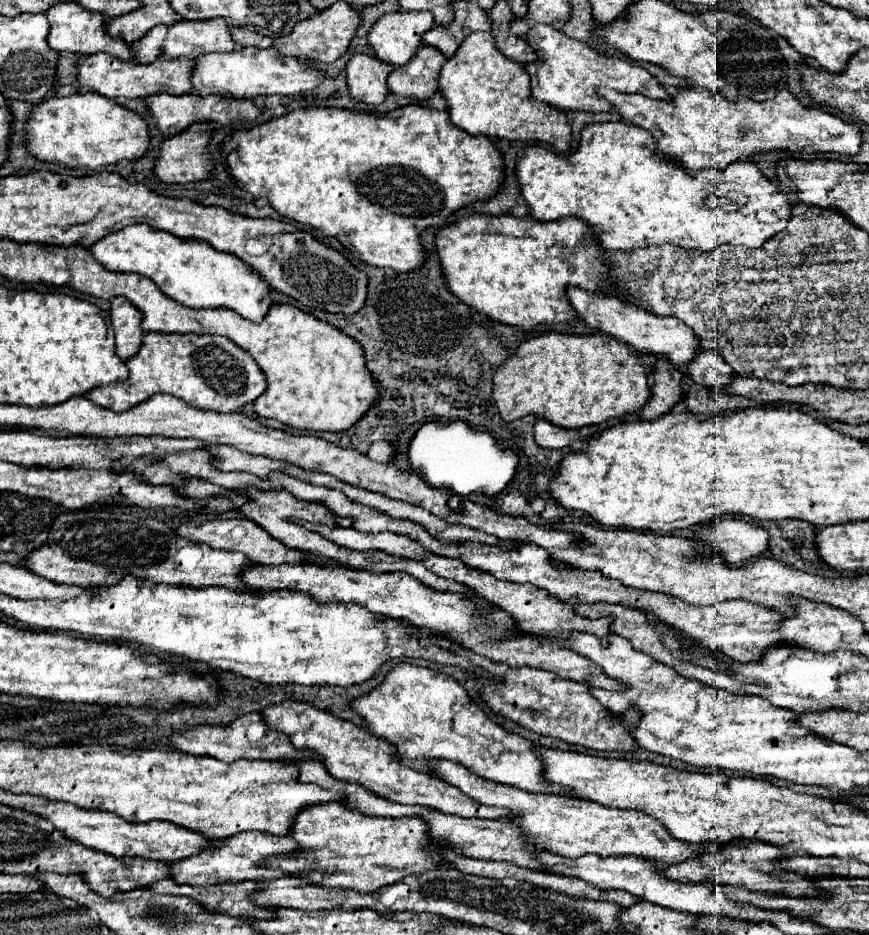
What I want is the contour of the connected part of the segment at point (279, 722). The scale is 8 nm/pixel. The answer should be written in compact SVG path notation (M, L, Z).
M283 701L279 705L267 707L263 711L265 721L269 727L283 731L289 735L291 743L295 747L311 747L317 751L325 761L327 771L347 783L359 783L373 791L375 795L389 799L393 803L403 805L421 805L429 809L437 809L441 813L451 813L459 817L483 817L483 819L509 819L509 811L501 811L501 807L485 807L481 803L473 803L467 795L461 795L457 787L437 779L437 775L429 773L415 773L409 767L403 767L397 755L393 755L393 747L385 743L385 739L377 739L377 735L365 731L359 725L353 725L349 721L337 719L329 715L327 711L315 709L307 703L295 703L295 701Z

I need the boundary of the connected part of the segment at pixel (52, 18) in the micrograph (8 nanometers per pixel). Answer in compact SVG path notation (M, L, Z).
M57 3L47 13L47 19L51 23L49 33L49 45L55 51L71 51L77 55L93 55L93 53L109 53L121 61L135 61L133 53L129 51L129 45L121 37L111 37L107 33L107 19L101 13L93 13L79 3Z

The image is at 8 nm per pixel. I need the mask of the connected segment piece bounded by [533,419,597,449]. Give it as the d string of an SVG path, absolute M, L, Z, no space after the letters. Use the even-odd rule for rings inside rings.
M539 419L535 423L533 435L535 435L535 443L539 447L547 447L547 449L563 449L569 447L575 439L587 439L597 431L597 427L581 427L581 429L563 429L557 427L545 419Z

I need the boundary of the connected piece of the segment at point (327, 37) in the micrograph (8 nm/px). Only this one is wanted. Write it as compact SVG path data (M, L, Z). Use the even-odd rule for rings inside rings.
M339 1L339 3L331 5L325 11L319 11L315 17L297 23L293 33L285 35L285 37L271 39L271 37L263 37L263 35L255 33L255 31L247 31L247 29L241 29L241 27L233 27L231 35L233 35L233 41L239 47L267 49L267 47L275 45L275 49L281 55L293 55L293 57L307 59L307 61L317 61L317 63L333 63L335 59L339 59L349 49L349 43L355 37L359 25L361 25L361 13L355 7L349 7L347 3Z

